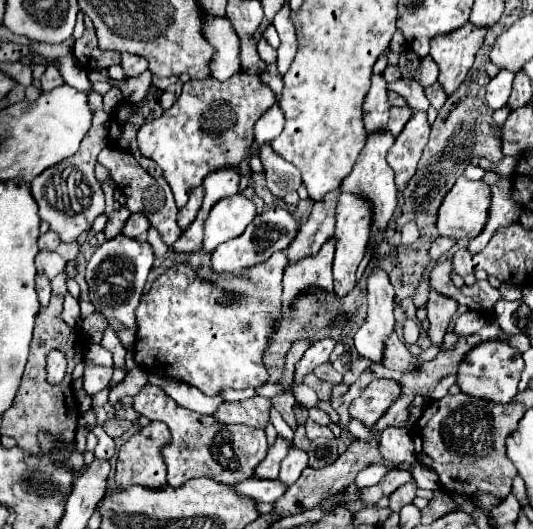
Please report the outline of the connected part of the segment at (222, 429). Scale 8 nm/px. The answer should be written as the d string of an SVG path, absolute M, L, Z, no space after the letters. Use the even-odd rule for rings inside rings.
M145 384L139 394L133 396L133 408L137 414L149 420L161 420L171 430L171 442L163 446L163 458L167 464L167 482L171 488L179 488L183 482L207 476L223 484L237 484L255 476L257 464L267 454L267 440L261 428L251 428L243 424L223 424L213 416L203 416L181 408L171 400L161 386Z

